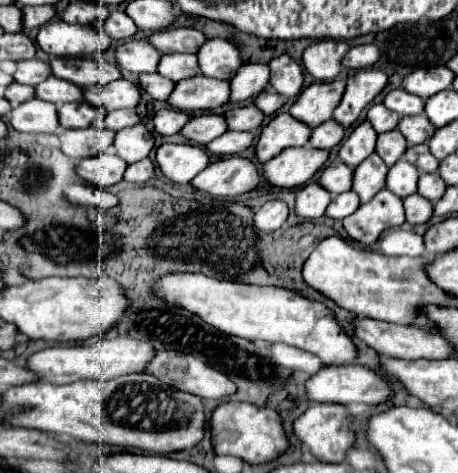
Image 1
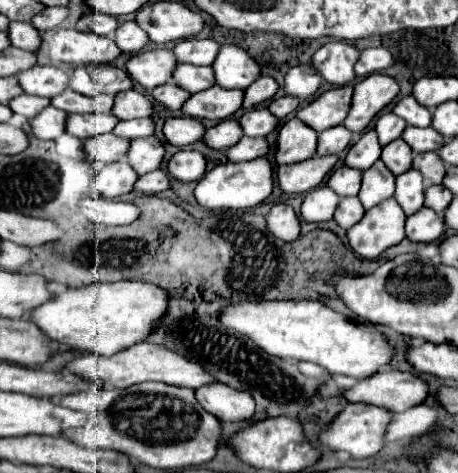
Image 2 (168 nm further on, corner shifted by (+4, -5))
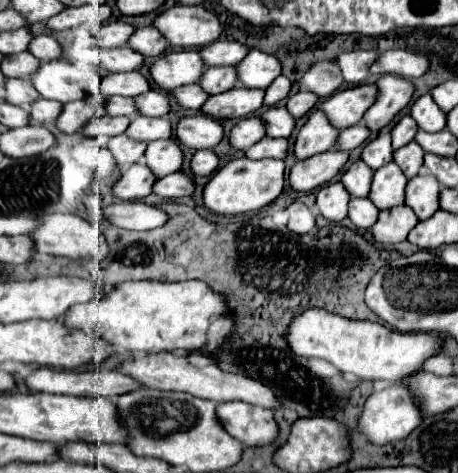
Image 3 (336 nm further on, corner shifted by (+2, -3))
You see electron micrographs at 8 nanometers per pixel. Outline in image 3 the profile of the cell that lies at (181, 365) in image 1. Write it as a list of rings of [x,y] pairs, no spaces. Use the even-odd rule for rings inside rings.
[[[224,402],[216,406],[222,426],[244,446],[268,446],[278,438],[278,422],[272,410],[248,406],[246,402]]]

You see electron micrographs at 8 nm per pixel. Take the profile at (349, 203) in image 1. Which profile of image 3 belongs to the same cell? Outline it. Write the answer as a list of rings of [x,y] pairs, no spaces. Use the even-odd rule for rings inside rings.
[[[352,198],[350,200],[350,210],[348,218],[358,226],[358,228],[372,228],[378,220],[378,208],[372,204],[370,198]]]

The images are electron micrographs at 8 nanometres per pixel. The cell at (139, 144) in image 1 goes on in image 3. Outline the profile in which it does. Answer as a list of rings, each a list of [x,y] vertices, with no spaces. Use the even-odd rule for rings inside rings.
[[[156,140],[156,142],[148,144],[144,160],[150,166],[150,170],[158,178],[162,178],[162,176],[178,172],[182,168],[184,154],[182,154],[182,148],[174,140],[168,140],[168,142]]]

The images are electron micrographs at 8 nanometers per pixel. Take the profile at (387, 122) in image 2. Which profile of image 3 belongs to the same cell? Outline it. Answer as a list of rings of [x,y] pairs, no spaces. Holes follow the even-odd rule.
[[[408,114],[402,116],[398,120],[398,124],[392,128],[392,146],[394,146],[394,150],[398,150],[398,148],[406,146],[408,142],[412,142],[416,132],[418,132],[416,120],[412,116],[408,116]]]

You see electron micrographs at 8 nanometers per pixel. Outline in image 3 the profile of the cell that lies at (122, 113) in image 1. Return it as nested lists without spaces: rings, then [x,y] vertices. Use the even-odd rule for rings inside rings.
[[[138,116],[130,122],[126,136],[130,136],[132,140],[142,140],[142,142],[168,140],[172,136],[172,124],[170,124],[168,118]]]

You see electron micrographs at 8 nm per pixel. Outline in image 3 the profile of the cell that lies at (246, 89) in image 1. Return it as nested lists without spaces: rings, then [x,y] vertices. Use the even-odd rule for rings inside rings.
[[[280,76],[272,82],[272,86],[268,86],[266,90],[266,98],[264,98],[264,104],[270,108],[270,106],[276,106],[278,102],[286,100],[288,94],[290,94],[290,88],[292,88],[292,82],[286,78],[286,76]]]

